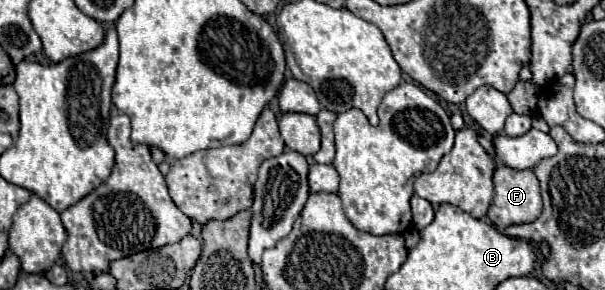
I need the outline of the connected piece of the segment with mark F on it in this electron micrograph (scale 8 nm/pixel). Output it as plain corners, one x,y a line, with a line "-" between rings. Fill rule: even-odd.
501,163
495,169
493,185
495,185
495,195
493,195
487,219
499,231
503,231
507,225
513,225
513,223
529,223
541,213
543,201
541,201
541,191
539,191
539,179
535,177
533,169
519,171
519,169
513,169
513,167
507,167

